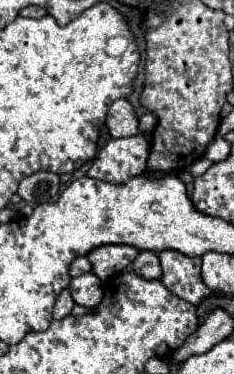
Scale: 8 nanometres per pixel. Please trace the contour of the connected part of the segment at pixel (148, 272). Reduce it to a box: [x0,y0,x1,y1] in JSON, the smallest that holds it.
[133,251,161,279]

